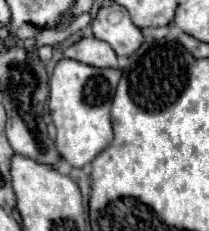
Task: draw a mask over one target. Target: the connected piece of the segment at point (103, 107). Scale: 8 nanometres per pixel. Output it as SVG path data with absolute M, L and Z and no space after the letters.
M63 58L55 66L49 82L51 90L49 112L57 128L57 138L55 138L57 150L61 158L69 162L73 168L83 168L111 144L113 130L111 130L109 110L119 78L121 78L119 70L93 68L69 58Z

